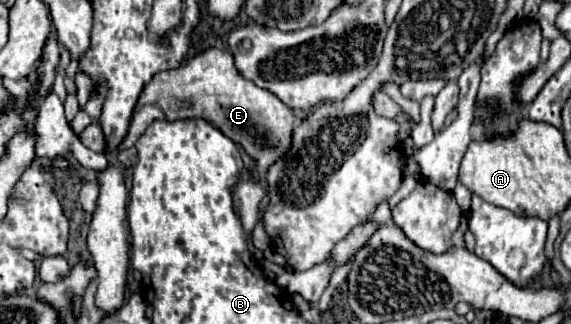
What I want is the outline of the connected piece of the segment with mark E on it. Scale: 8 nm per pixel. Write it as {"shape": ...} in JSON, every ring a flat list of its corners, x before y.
{"shape":[[207,49,191,61,185,61,181,69,157,73,157,77,153,77,153,81,145,85,137,101,137,109,133,111,133,125,129,129,129,137,125,137,125,141,121,143,121,149,133,147,155,119,177,121,199,117,215,125,225,137,237,143,257,163,259,181,267,191,265,173,291,147,295,115,271,91,261,89,253,81,245,79,235,67,233,55,223,49]]}

